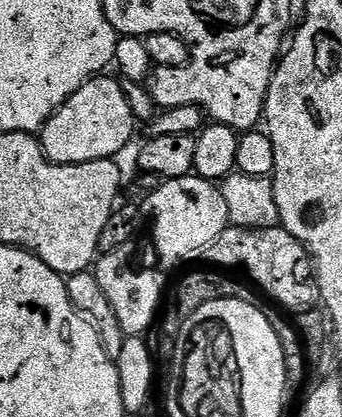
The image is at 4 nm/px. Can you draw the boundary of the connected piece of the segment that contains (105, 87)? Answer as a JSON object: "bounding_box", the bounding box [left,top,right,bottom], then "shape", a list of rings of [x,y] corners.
{"bounding_box":[41,77,137,163],"shape":[[[96,77],[91,79],[53,117],[41,132],[43,151],[52,163],[88,163],[102,159],[115,159],[127,147],[137,122],[130,112],[129,101],[122,92],[119,79]]]}

